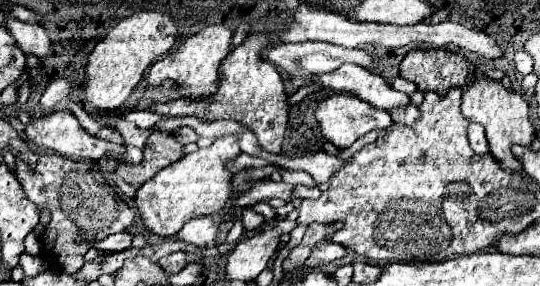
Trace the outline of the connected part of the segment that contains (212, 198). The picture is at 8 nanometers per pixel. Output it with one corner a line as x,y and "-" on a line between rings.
236,133
216,139
210,147
198,149
180,161
168,165
152,179
148,179
136,191
136,205
142,215
144,225
162,237
176,235
186,221
198,215
216,215
224,209
224,205
238,197
238,191
232,185
232,173
228,171
226,163
234,161
240,155
240,137

